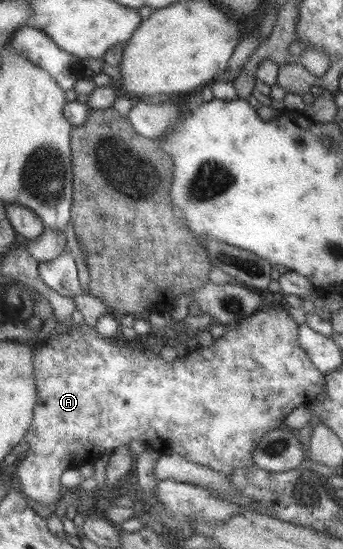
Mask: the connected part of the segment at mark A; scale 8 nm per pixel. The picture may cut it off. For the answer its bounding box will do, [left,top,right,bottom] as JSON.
[16,306,324,506]

